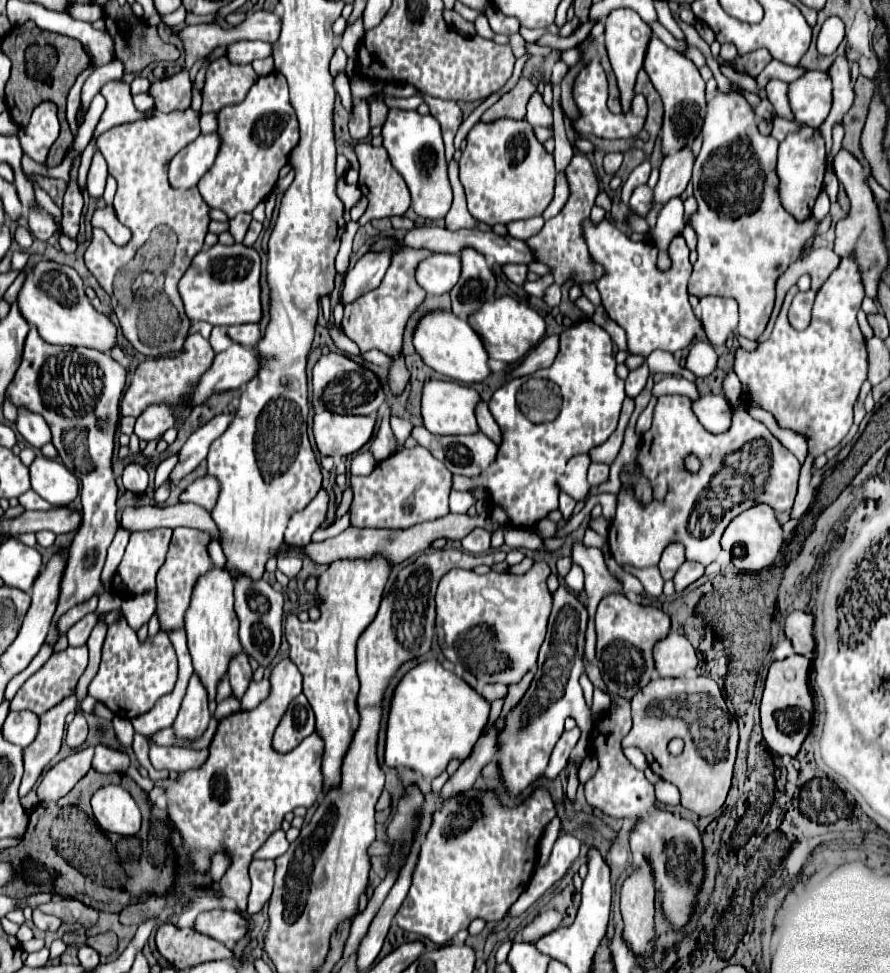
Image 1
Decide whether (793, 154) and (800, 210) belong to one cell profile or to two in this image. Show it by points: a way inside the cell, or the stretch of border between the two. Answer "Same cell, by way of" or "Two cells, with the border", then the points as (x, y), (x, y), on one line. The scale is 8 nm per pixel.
Same cell, by way of (792, 183)

